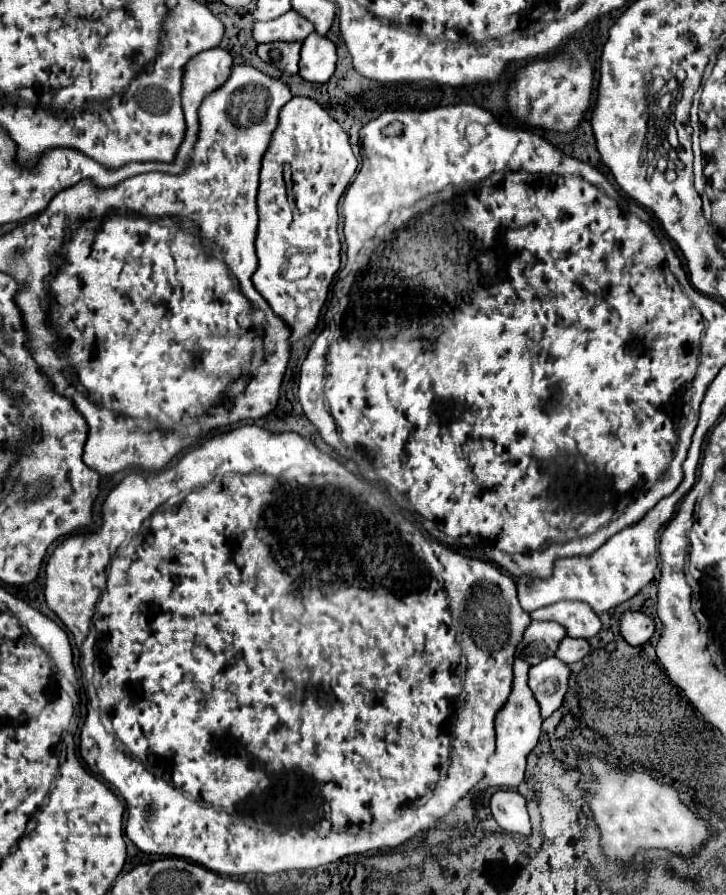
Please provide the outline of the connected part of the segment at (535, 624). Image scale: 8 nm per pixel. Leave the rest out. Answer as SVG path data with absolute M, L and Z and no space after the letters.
M531 621L525 629L515 657L525 659L529 665L537 665L547 657L553 657L559 641L565 637L565 629L553 621Z

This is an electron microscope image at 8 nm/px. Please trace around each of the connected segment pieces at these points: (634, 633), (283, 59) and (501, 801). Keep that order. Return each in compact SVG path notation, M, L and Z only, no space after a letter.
M625 611L619 619L619 633L629 645L643 645L651 639L655 623L641 611Z
M273 41L273 43L261 43L257 45L257 55L261 61L271 63L283 73L295 75L299 71L299 51L301 43L283 43L283 41Z
M497 791L491 797L491 813L507 833L519 833L527 837L531 835L531 821L525 799L517 791Z

